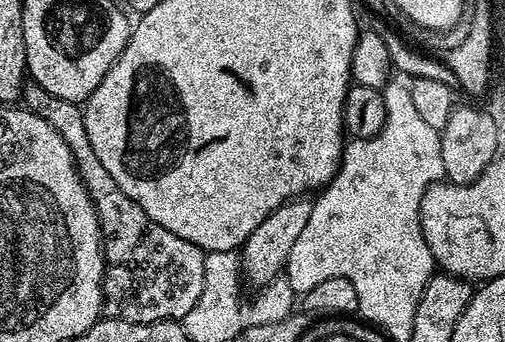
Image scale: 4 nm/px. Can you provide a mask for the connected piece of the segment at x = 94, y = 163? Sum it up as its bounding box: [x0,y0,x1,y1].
[21,80,207,322]

